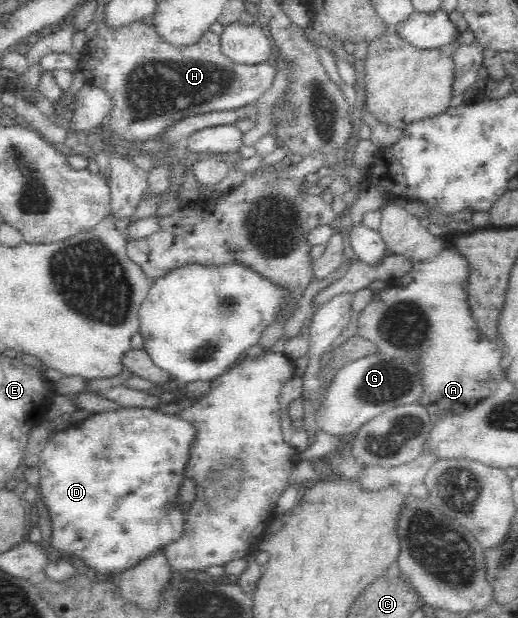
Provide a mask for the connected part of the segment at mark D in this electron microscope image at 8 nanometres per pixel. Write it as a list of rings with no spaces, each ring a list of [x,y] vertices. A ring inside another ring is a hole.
[[[120,407],[117,410],[105,411],[90,414],[86,419],[73,423],[72,427],[61,430],[52,435],[52,439],[40,453],[39,476],[37,499],[41,499],[46,505],[51,521],[53,532],[51,534],[51,547],[54,551],[74,555],[79,557],[88,565],[95,569],[96,573],[117,573],[123,572],[130,566],[135,566],[147,555],[156,550],[162,550],[168,544],[176,541],[184,533],[184,522],[187,517],[186,510],[179,507],[178,492],[182,481],[185,481],[185,465],[189,458],[191,443],[195,440],[195,429],[183,417],[178,417],[176,413],[163,413],[155,409],[146,407]]]

